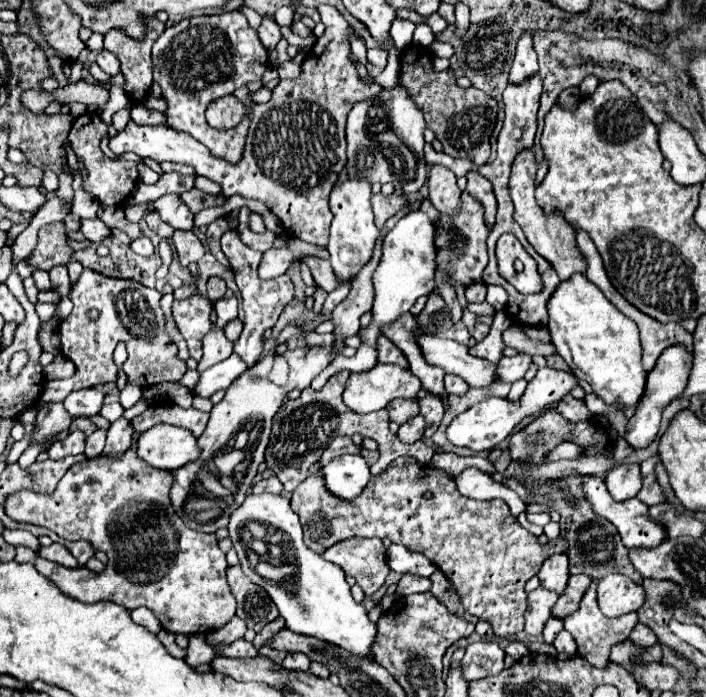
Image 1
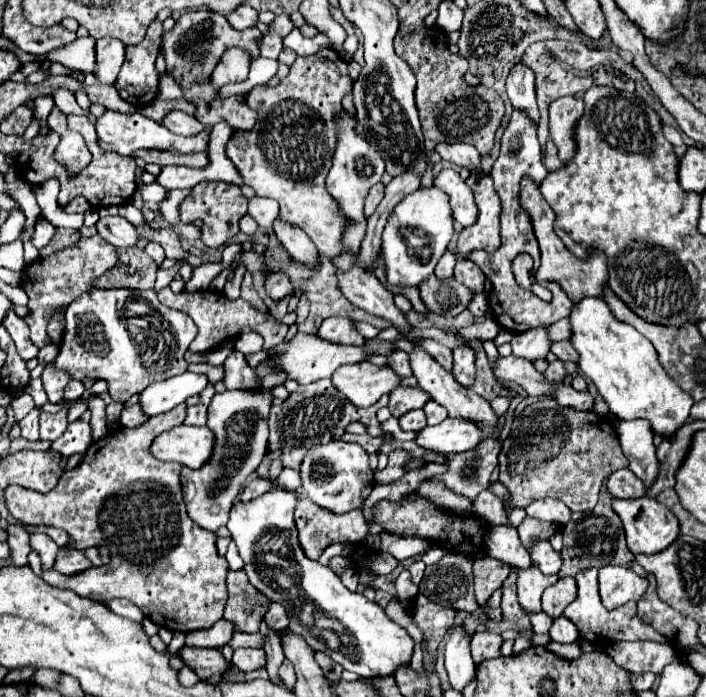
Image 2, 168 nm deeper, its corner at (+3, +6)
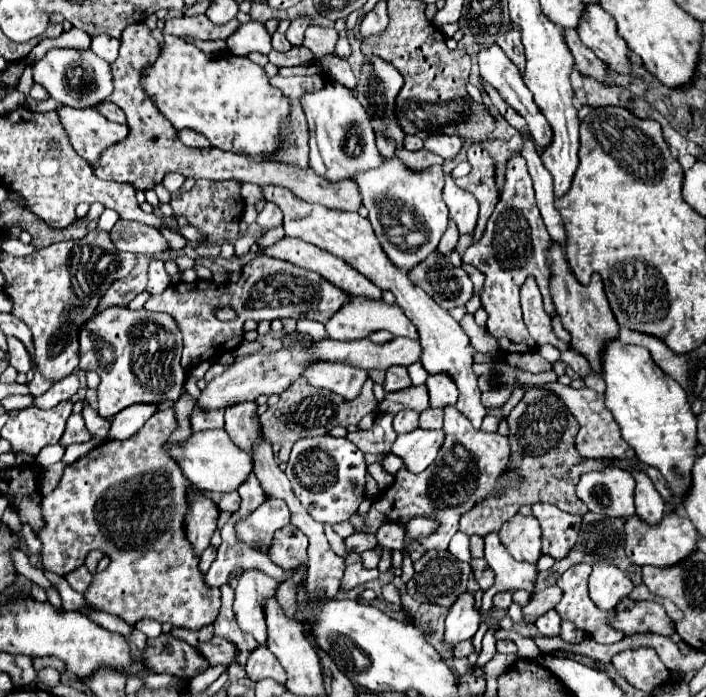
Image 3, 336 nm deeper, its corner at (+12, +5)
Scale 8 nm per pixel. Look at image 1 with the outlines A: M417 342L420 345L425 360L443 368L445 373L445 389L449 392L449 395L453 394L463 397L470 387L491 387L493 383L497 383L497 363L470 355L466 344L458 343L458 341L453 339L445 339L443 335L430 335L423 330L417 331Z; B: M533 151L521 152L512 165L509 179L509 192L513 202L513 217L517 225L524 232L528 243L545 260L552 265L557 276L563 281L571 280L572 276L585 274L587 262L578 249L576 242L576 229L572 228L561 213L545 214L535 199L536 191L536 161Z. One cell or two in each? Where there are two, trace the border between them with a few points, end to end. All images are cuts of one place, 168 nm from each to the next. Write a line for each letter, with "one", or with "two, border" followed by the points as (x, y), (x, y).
A: two, border (445, 373), (459, 375), (471, 386)
B: one

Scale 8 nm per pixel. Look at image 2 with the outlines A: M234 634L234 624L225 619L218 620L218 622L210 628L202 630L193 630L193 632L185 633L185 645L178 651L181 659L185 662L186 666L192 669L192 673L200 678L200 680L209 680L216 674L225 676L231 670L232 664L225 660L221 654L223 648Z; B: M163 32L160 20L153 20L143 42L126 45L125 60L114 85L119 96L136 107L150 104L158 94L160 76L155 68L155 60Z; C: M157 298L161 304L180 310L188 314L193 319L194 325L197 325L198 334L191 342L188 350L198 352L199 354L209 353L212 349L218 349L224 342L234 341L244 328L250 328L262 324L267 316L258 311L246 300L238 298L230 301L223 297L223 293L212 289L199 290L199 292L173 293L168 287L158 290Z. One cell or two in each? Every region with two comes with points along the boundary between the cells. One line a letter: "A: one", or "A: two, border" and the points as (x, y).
A: two, border (185, 645), (217, 647), (220, 649)
B: one
C: one

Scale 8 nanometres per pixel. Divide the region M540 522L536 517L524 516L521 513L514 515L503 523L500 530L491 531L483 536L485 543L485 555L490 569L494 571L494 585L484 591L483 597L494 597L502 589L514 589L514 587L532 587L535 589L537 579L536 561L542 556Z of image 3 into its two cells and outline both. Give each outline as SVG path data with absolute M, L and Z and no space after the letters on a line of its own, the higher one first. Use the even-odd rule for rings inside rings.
M517 513L500 527L499 537L517 561L536 564L542 556L542 534L536 517Z
M499 530L491 531L483 536L485 555L490 569L494 571L494 585L484 591L483 597L494 597L502 589L514 587L532 587L535 589L537 567L533 563L517 561L510 555L504 543L500 540Z

